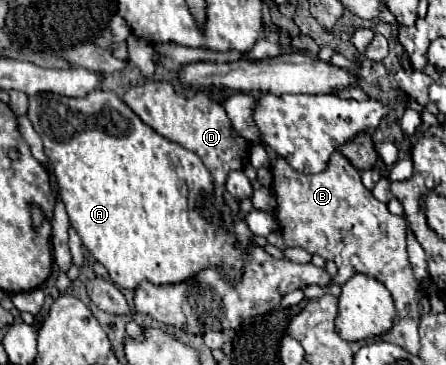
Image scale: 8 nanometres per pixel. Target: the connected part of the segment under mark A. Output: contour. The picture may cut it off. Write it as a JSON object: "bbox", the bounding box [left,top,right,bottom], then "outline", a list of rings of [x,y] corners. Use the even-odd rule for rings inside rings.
{"bbox":[27,89,251,289],"outline":[[[95,89],[85,97],[35,95],[29,97],[27,117],[43,139],[71,227],[79,233],[87,251],[109,271],[117,287],[135,289],[143,279],[155,285],[181,283],[205,267],[223,267],[227,277],[241,273],[247,259],[243,249],[251,241],[245,221],[235,221],[223,197],[215,193],[203,161],[145,125],[115,91]]]}

